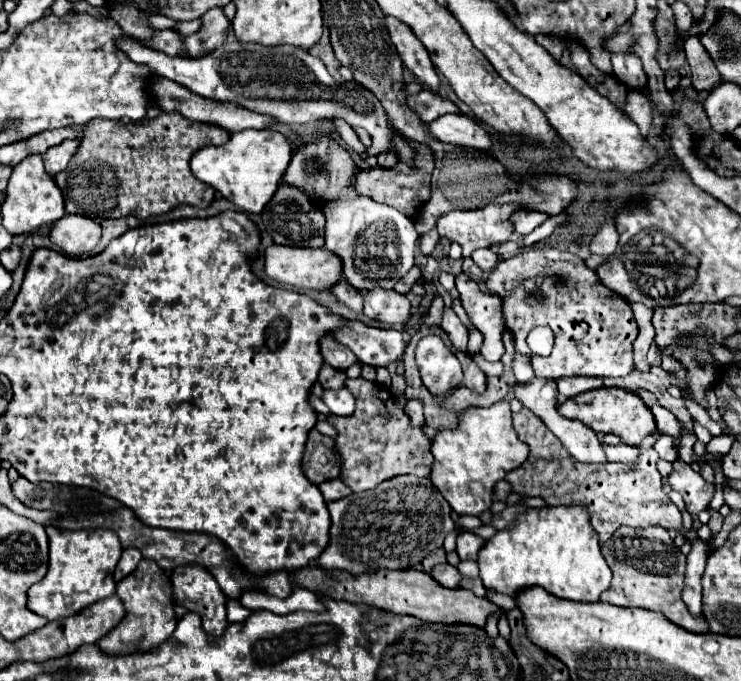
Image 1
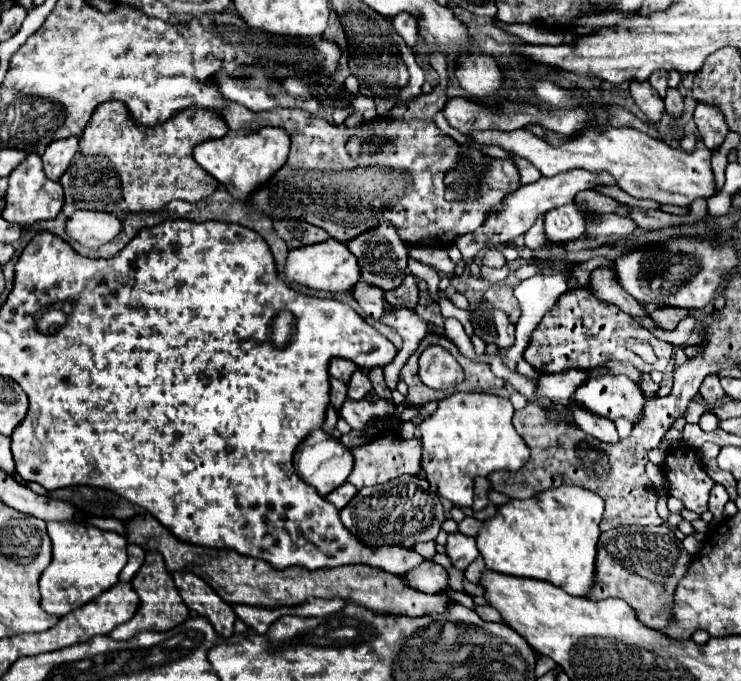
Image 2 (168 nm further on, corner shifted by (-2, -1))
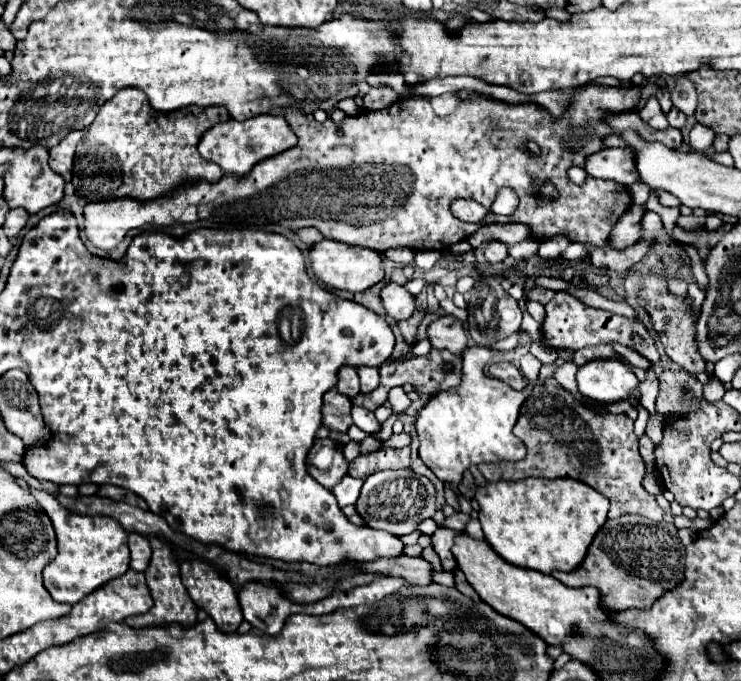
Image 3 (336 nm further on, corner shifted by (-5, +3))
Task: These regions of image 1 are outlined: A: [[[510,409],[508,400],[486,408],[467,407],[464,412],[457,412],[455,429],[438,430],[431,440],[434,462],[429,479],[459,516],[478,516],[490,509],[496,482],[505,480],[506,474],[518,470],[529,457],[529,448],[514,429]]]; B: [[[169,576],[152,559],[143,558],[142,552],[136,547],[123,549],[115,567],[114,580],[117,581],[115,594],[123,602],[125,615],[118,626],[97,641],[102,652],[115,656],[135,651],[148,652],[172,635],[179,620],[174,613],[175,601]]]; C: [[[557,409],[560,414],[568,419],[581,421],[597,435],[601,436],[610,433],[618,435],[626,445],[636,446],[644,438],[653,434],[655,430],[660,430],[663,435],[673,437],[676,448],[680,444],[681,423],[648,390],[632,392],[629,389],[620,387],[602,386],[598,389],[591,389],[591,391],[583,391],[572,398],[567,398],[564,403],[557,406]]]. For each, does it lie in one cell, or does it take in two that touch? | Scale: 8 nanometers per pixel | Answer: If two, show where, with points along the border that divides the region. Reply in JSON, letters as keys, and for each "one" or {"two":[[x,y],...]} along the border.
{"A":"one","B":{"two":[[142,557],[127,575],[117,581]]},"C":{"two":[[637,392],[652,413],[657,429]]}}

